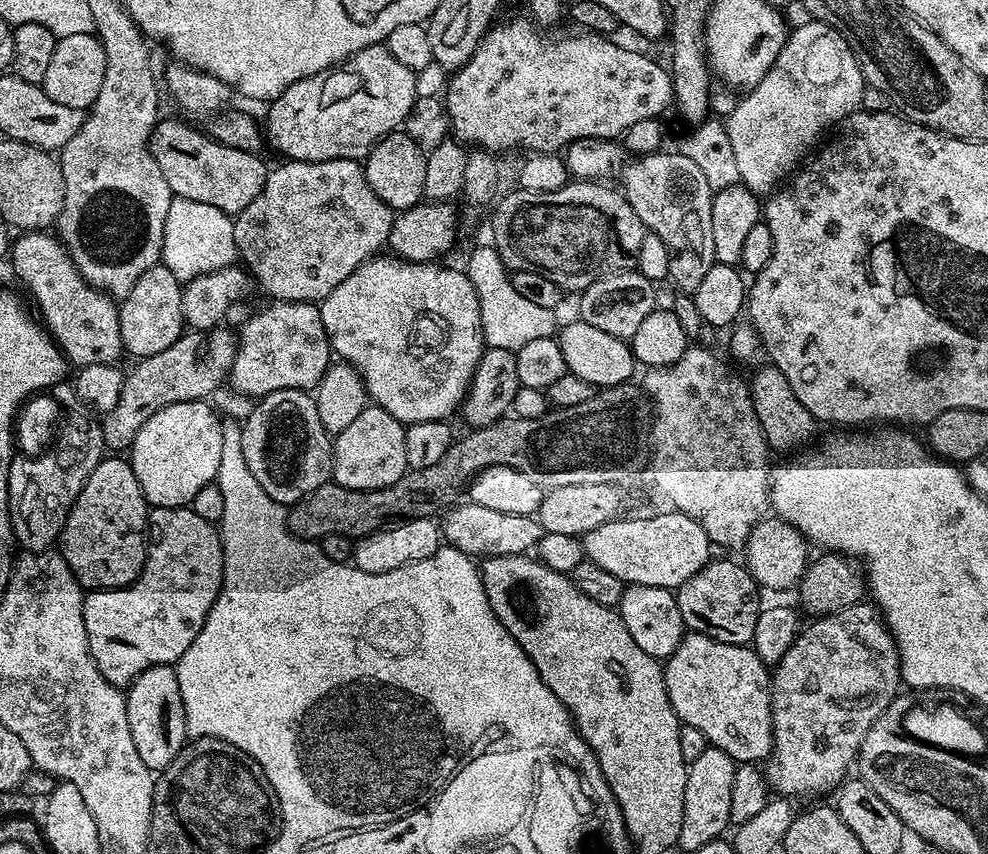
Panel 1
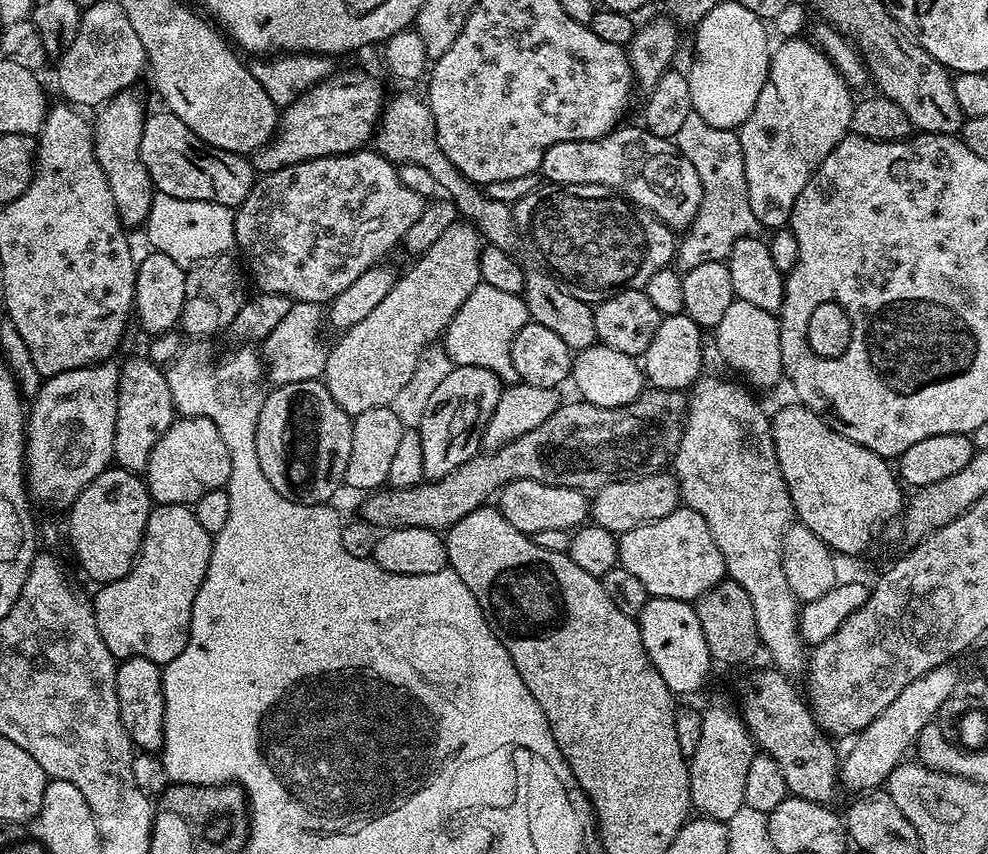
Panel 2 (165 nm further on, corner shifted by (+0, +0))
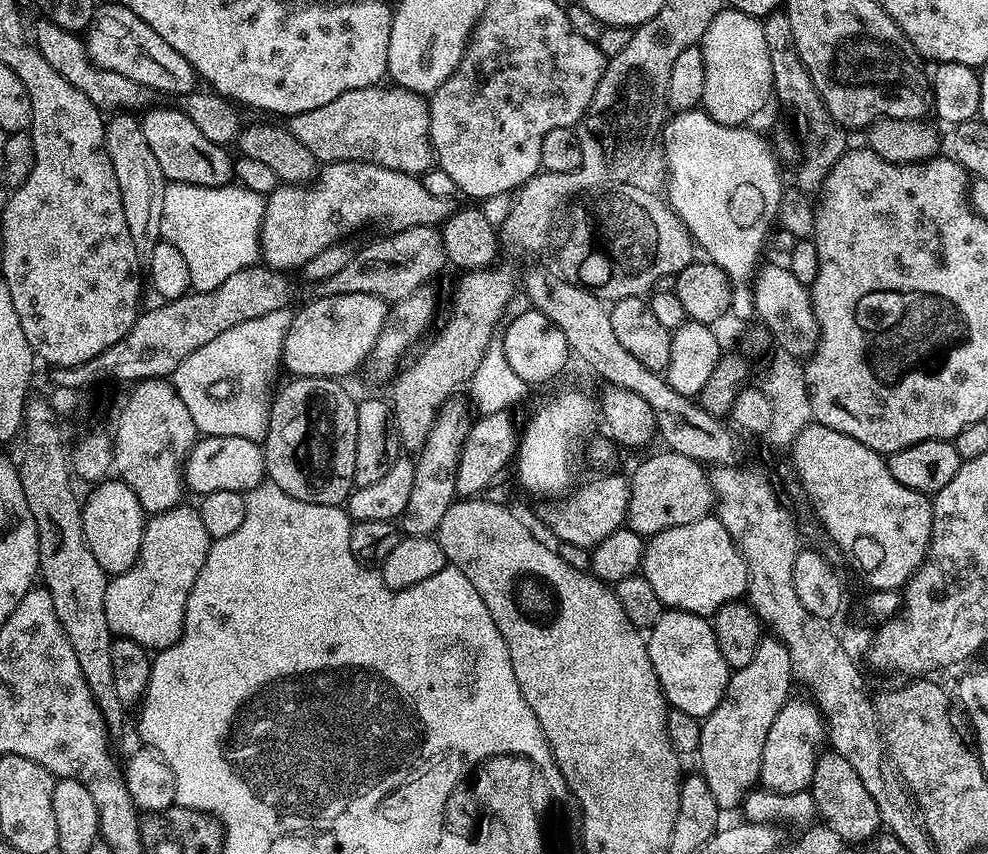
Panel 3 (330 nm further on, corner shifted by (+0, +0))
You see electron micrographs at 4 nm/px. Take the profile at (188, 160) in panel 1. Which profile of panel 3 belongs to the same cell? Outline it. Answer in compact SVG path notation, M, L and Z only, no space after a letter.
M149 107L139 117L142 132L146 136L147 145L155 160L161 166L162 174L168 182L178 184L211 184L217 188L229 183L234 176L234 160L228 157L229 149L223 144L210 142L190 122L190 118L179 107L155 108Z

